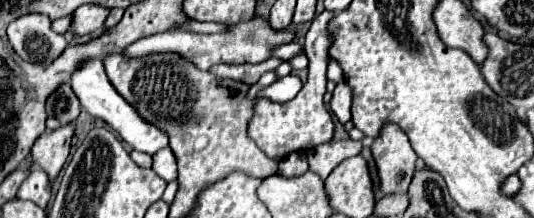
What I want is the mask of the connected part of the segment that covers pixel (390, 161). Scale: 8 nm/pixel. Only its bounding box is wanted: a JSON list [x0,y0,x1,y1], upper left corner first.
[371,122,417,194]

